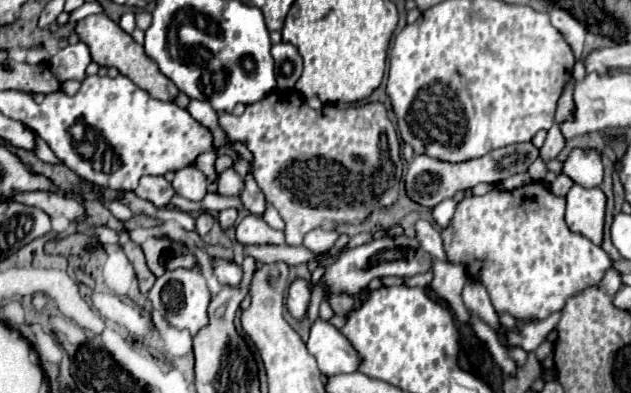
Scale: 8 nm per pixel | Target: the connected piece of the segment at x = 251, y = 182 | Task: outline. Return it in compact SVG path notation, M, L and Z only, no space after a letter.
M251 172L245 174L243 182L245 182L245 190L243 190L243 194L241 194L243 208L245 208L247 212L255 214L255 216L261 216L261 214L265 212L265 208L267 208L267 200L265 200L261 188L257 186L257 182L255 182L255 178L253 178Z

